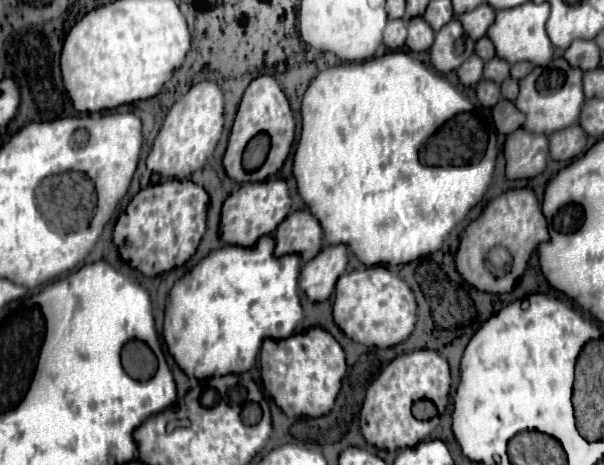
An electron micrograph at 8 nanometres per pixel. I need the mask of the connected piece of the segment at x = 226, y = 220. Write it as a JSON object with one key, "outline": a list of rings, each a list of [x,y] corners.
{"outline":[[[267,180],[267,182],[255,182],[255,184],[243,184],[237,192],[233,192],[225,204],[221,214],[221,226],[219,234],[225,244],[235,246],[251,246],[259,236],[271,234],[279,222],[287,216],[291,206],[287,184],[283,180]]]}

